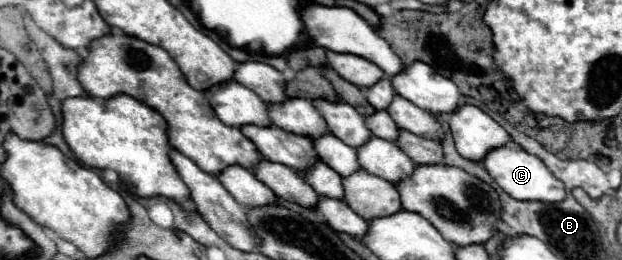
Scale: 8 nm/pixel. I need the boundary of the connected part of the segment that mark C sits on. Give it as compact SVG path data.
M499 147L493 149L485 159L483 159L485 169L491 173L491 177L497 181L497 185L507 191L513 199L519 201L541 201L541 203L561 203L567 197L565 185L547 169L547 165L535 157L523 151L521 147Z

